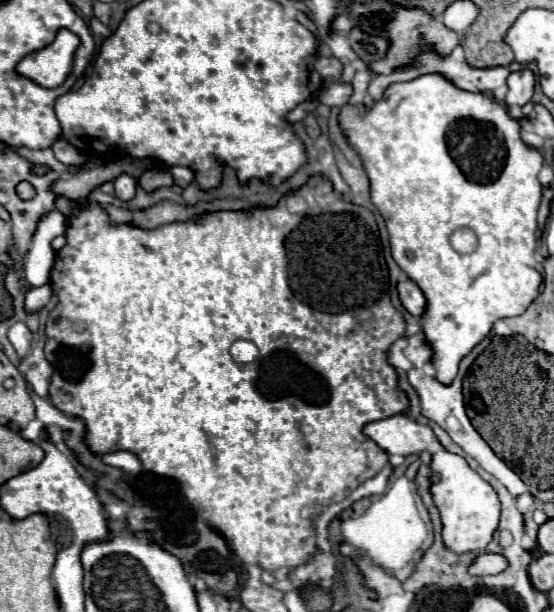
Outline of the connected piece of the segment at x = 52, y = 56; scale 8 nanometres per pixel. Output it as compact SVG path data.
M61 28L49 46L31 52L17 64L17 74L33 80L43 88L57 88L71 72L77 46L79 36L67 28Z

